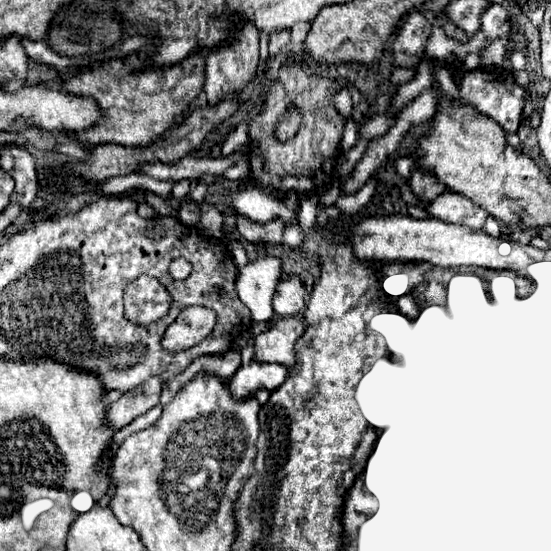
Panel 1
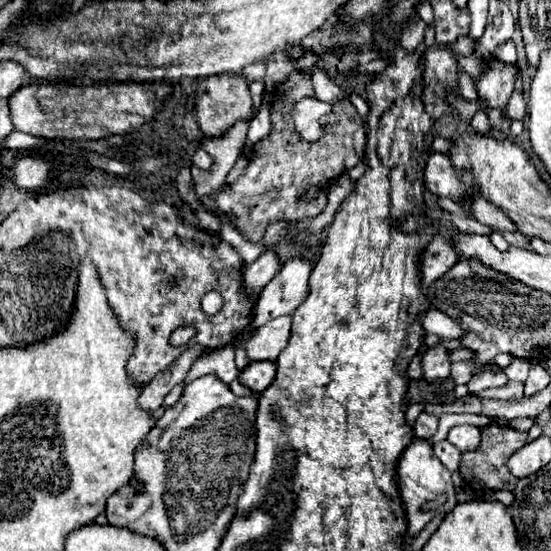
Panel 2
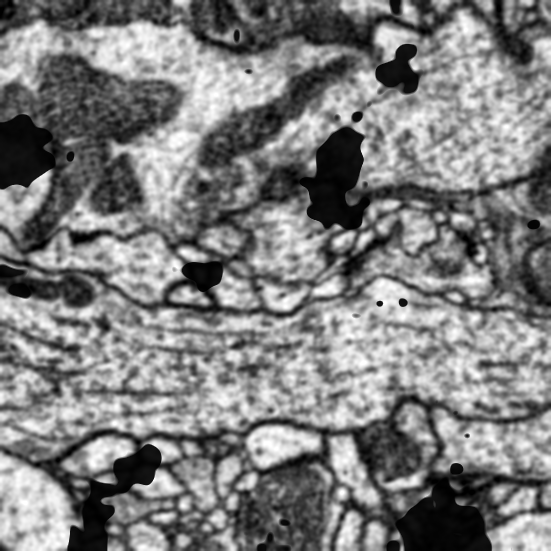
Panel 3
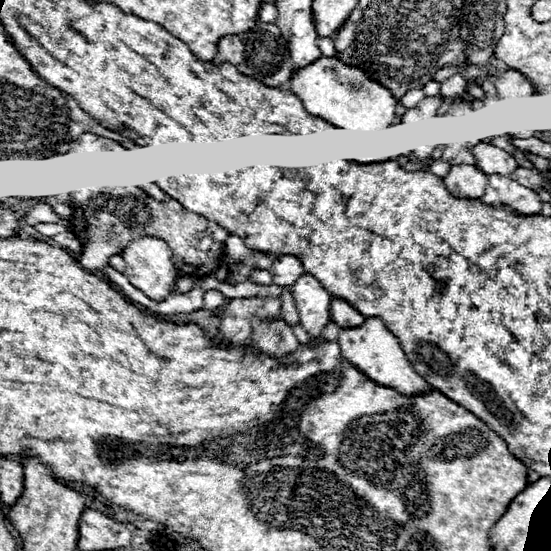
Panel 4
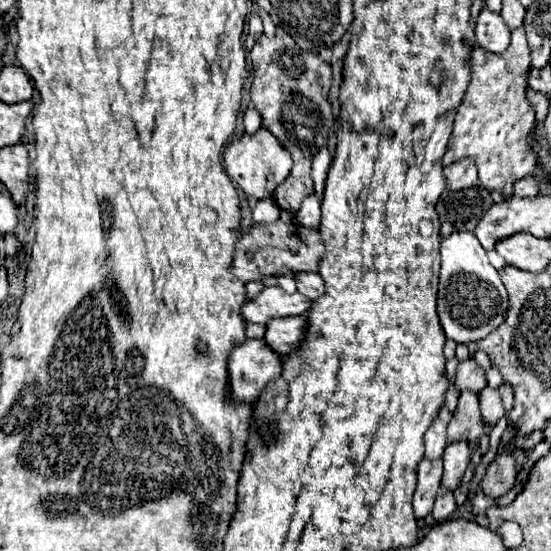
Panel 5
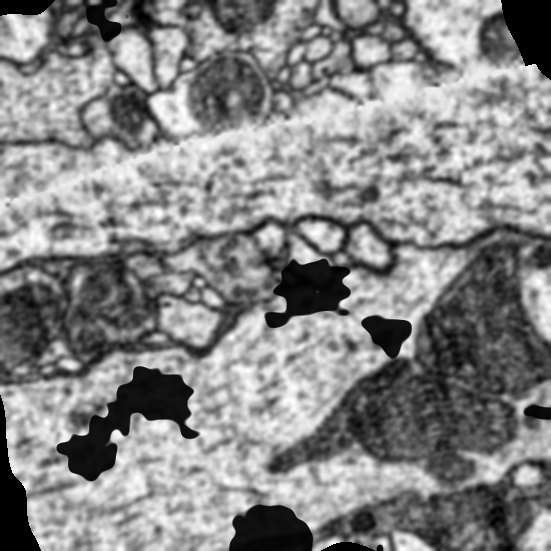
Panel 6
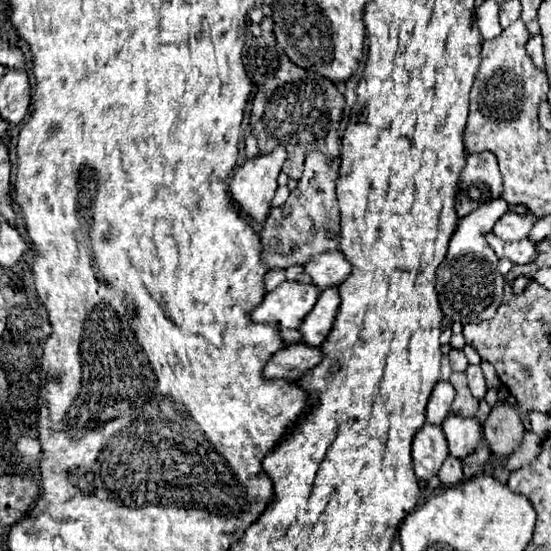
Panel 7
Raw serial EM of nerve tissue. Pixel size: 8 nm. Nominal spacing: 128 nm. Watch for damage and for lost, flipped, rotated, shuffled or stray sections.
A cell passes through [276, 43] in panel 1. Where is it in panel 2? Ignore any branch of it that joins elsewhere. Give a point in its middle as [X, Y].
[252, 72]

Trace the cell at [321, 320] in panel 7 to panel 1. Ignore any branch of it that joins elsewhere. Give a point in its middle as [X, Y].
[270, 376]

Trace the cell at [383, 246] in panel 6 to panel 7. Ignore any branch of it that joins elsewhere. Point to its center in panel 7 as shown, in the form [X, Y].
[291, 363]

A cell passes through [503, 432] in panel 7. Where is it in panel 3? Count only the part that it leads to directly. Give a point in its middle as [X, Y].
[149, 542]

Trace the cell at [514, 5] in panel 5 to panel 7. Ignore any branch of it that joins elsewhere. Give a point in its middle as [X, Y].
[511, 12]

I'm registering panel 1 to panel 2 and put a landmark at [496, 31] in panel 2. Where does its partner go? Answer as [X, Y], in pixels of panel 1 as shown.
[513, 49]

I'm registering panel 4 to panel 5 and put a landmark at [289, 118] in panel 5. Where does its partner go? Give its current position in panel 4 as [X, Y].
[131, 222]

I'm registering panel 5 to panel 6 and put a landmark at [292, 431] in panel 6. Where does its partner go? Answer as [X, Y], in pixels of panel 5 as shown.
[127, 223]

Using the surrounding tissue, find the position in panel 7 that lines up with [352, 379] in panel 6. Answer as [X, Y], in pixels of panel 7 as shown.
[148, 316]

